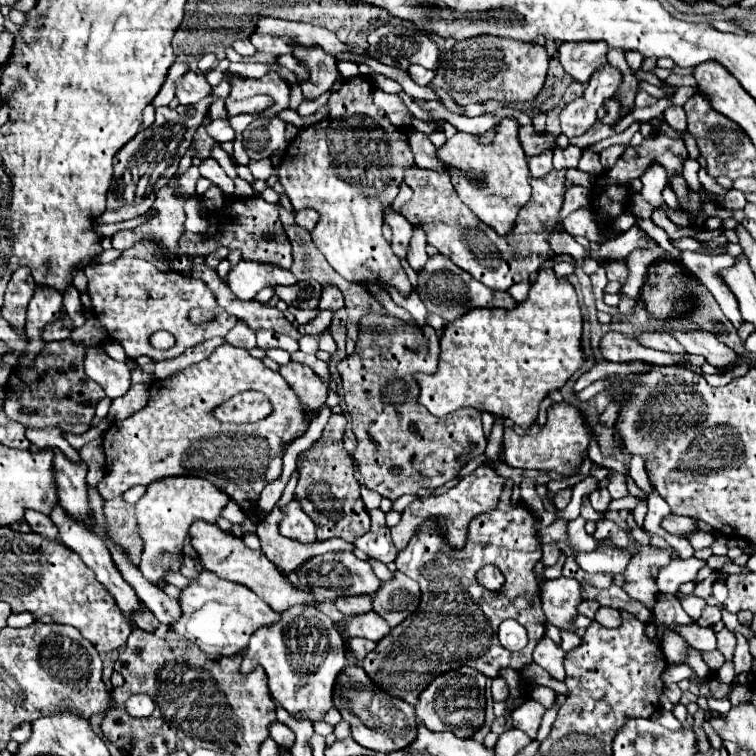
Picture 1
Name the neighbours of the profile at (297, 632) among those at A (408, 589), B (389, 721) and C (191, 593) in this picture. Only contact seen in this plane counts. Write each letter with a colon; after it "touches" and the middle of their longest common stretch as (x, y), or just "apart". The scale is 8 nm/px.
A: apart
B: touches (334, 683)
C: touches (259, 627)

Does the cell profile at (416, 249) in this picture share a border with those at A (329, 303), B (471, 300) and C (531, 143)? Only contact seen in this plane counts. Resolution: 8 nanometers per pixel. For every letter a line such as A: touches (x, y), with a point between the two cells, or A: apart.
A: apart
B: touches (423, 265)
C: apart

